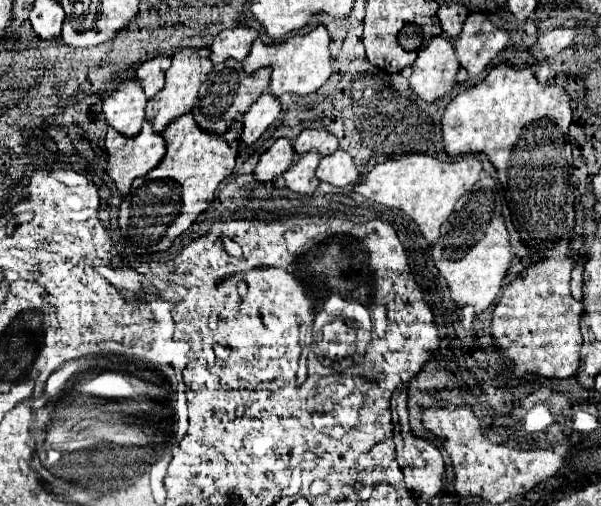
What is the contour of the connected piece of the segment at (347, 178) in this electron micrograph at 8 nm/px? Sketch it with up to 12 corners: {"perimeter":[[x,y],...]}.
{"perimeter":[[348,152],[320,160],[316,176],[338,188],[360,178]]}

